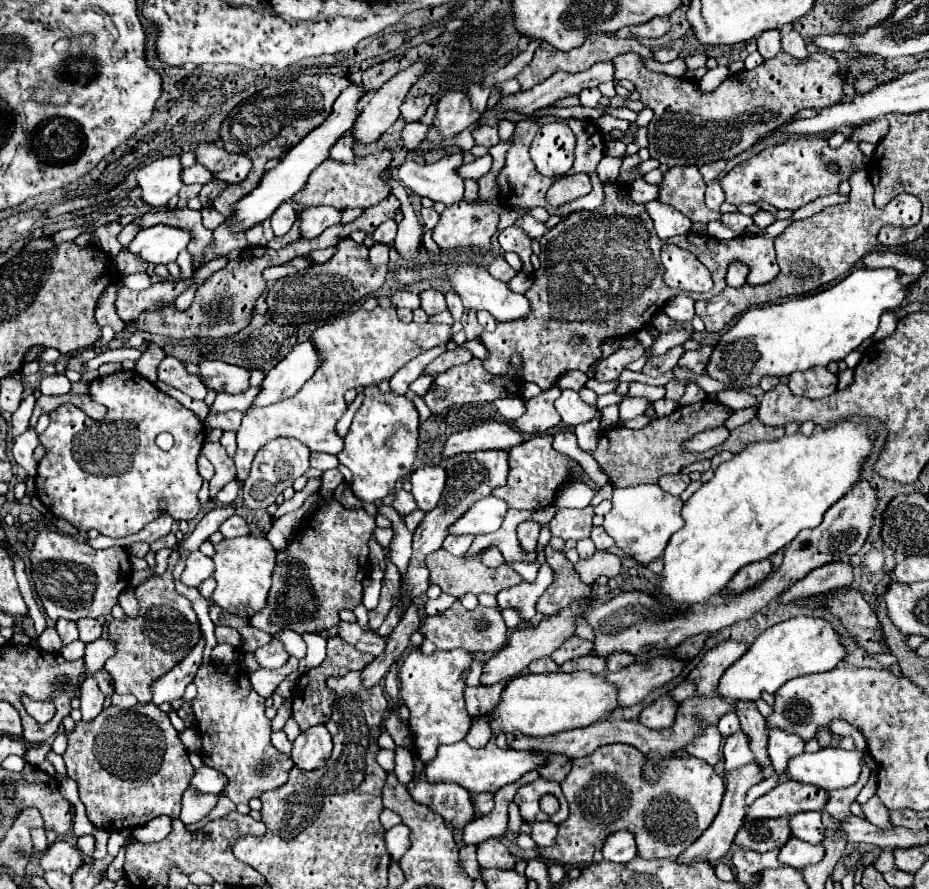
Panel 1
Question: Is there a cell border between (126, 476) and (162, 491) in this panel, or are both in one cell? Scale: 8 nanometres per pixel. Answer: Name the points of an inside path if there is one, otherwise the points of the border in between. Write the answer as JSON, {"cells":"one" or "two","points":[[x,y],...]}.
{"cells":"one","points":[[148,494]]}

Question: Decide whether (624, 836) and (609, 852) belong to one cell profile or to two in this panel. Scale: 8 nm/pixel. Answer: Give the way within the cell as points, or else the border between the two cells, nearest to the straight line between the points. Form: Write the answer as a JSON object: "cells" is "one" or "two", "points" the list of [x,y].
{"cells":"one","points":[[616,844]]}

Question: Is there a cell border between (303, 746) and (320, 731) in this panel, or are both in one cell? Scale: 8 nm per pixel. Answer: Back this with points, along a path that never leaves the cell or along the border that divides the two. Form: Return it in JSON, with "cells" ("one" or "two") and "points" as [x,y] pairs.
{"cells":"one","points":[[310,739]]}

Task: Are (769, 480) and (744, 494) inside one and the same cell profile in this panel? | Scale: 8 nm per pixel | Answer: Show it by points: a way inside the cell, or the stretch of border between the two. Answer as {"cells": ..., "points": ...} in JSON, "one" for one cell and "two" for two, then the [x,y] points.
{"cells":"one","points":[[757,485]]}

